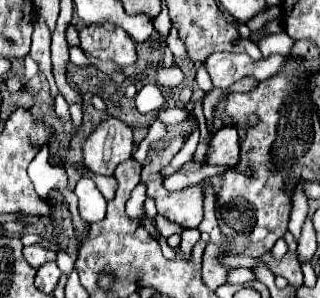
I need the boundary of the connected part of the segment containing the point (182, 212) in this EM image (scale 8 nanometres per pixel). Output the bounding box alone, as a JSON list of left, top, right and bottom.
[141,138,203,228]

